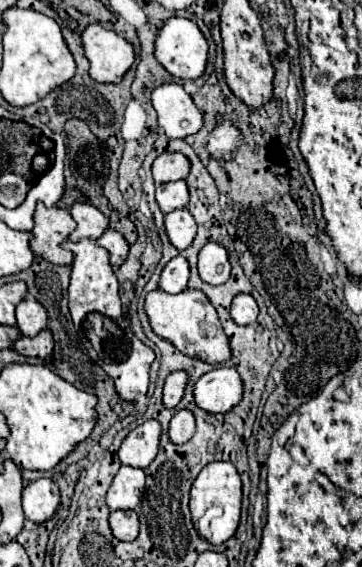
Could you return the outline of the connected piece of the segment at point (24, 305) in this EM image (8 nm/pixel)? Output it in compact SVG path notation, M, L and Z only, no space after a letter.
M27 296L23 302L17 306L17 328L21 330L23 336L33 336L39 334L41 330L47 328L47 310L31 296Z

